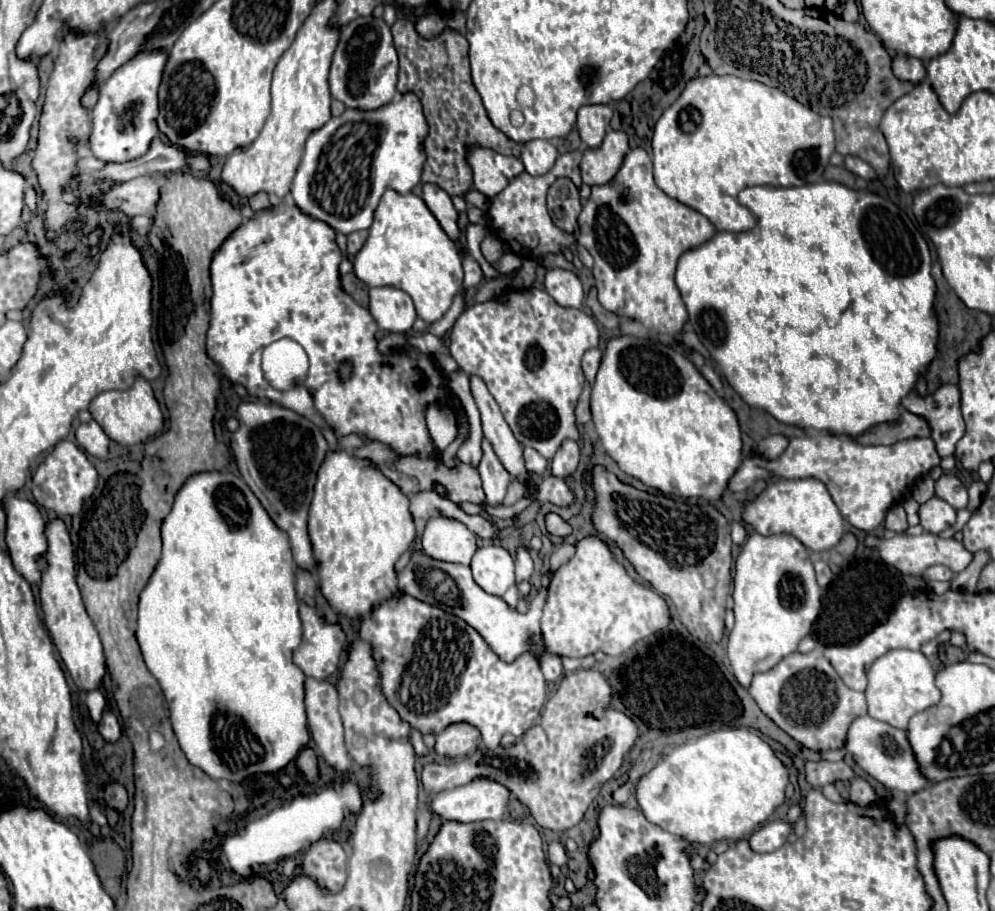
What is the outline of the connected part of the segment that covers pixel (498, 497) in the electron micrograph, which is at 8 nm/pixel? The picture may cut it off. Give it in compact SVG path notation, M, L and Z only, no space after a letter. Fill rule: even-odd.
M483 439L481 443L483 449L483 457L479 463L479 475L483 481L483 489L487 495L487 505L501 505L505 493L507 493L507 485L511 483L511 473L503 467L503 463L499 461L497 453L493 451L491 443L487 439Z

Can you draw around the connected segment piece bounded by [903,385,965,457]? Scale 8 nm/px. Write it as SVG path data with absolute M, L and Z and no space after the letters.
M943 385L927 397L917 397L917 393L911 391L903 399L903 407L915 415L927 417L931 425L931 439L935 441L941 457L953 455L957 441L965 433L965 421L961 415L961 391L957 385Z

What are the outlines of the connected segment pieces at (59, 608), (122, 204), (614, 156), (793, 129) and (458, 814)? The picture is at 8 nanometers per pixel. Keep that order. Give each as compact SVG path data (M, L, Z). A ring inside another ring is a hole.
M55 519L47 523L47 571L41 579L41 609L45 615L45 625L53 637L53 643L71 675L75 685L83 691L95 691L103 685L103 677L107 673L103 647L99 641L99 633L91 621L91 617L85 611L81 593L75 583L75 559L73 559L73 547L69 533L65 529L65 523Z
M135 177L131 181L119 183L111 187L105 195L101 195L99 203L105 209L119 209L129 217L155 213L159 203L159 183L151 177Z
M607 131L603 145L599 149L585 149L581 161L583 183L605 185L609 183L623 165L625 155L629 153L629 141L625 131Z
M735 75L691 79L681 97L661 115L653 129L653 173L657 187L679 203L705 215L717 231L743 233L755 227L755 217L737 201L737 193L753 185L791 187L821 181L835 151L833 121L821 117L775 87L745 81Z
M471 781L459 789L447 789L437 793L429 809L443 821L473 823L485 819L501 819L507 809L509 793L495 781Z

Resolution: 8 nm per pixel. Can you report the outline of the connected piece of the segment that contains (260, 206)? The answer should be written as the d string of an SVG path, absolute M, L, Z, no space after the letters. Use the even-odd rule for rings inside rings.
M257 193L255 197L249 199L249 205L253 211L265 211L265 209L271 209L273 203L269 201L269 195L267 193Z

